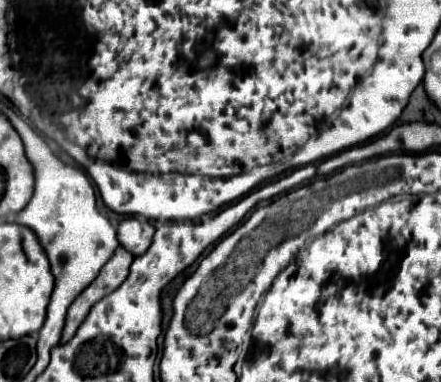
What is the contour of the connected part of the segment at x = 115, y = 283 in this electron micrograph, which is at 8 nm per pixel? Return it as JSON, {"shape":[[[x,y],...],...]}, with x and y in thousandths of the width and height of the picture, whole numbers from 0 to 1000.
{"shape":[[[268,647],[263,652],[259,673],[231,699],[231,715],[159,798],[154,835],[150,835],[150,851],[145,851],[145,866],[141,866],[136,903],[154,898],[168,882],[172,861],[181,856],[181,846],[190,840],[190,830],[200,825],[200,814],[209,809],[209,798],[218,788],[227,788],[231,777],[240,777],[245,767],[254,767],[259,757],[268,757],[281,741],[281,730],[290,725],[290,704],[299,694],[299,678],[304,673],[281,647]]]}

